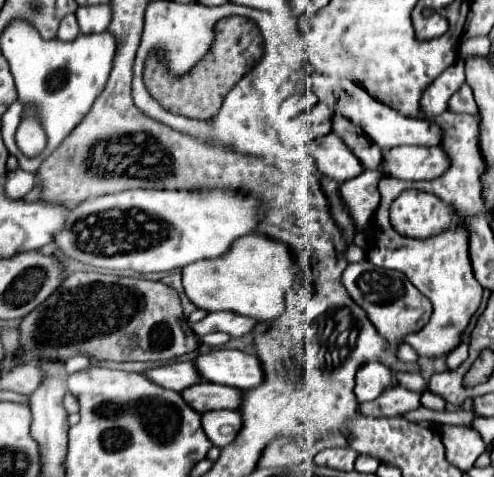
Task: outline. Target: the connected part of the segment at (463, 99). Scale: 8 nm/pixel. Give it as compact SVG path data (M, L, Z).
M463 84L449 100L449 110L453 112L467 112L467 114L477 114L477 104L473 100L473 92L469 84Z

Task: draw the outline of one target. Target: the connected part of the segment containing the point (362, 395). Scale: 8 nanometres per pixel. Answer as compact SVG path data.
M363 364L355 376L355 396L359 402L375 400L385 388L389 388L389 384L395 382L397 380L383 364Z

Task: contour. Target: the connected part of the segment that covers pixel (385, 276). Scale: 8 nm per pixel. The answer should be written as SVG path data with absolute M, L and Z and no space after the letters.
M363 260L357 264L349 264L343 270L341 284L349 292L349 296L367 312L379 336L395 348L405 340L407 334L419 332L431 318L431 312L433 312L431 302L407 280L403 272L377 268L367 260Z

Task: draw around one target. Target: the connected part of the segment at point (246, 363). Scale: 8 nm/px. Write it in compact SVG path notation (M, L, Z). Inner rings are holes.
M213 350L195 358L197 374L205 382L249 390L261 384L263 370L255 354L241 350Z

